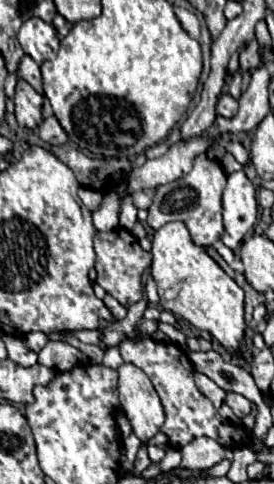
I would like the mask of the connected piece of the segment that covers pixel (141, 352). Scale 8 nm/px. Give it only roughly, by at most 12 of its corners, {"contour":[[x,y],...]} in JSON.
{"contour":[[147,334],[119,342],[153,382],[173,448],[209,436],[233,448],[245,430],[197,390],[191,360]]}

